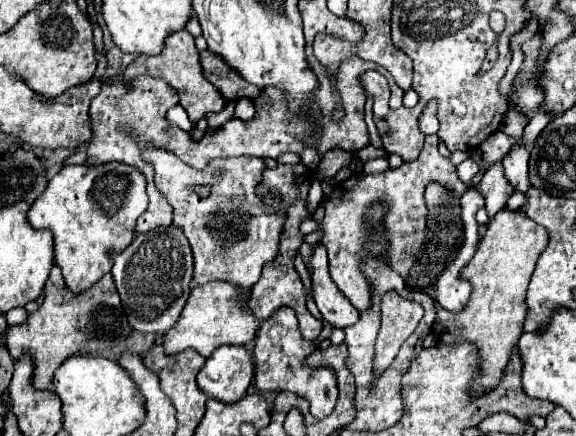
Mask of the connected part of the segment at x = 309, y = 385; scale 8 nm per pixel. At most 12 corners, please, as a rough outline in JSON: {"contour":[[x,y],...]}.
{"contour":[[283,306],[255,338],[259,392],[293,392],[315,418],[337,402],[331,368],[301,362],[315,350]]}

